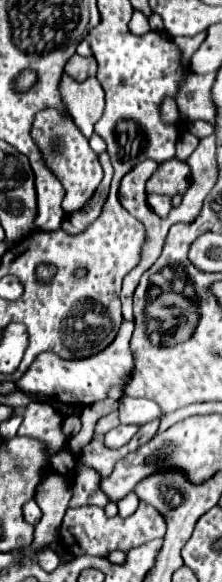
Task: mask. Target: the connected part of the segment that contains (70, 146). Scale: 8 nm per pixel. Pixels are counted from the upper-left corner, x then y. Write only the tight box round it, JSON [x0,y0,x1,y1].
[31,107,103,213]

